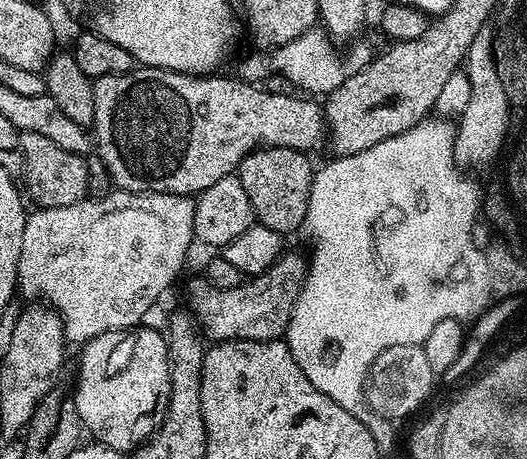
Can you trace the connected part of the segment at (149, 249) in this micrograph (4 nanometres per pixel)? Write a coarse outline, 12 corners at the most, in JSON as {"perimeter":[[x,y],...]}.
{"perimeter":[[195,201],[34,208],[17,288],[84,346],[140,326],[185,265]]}

